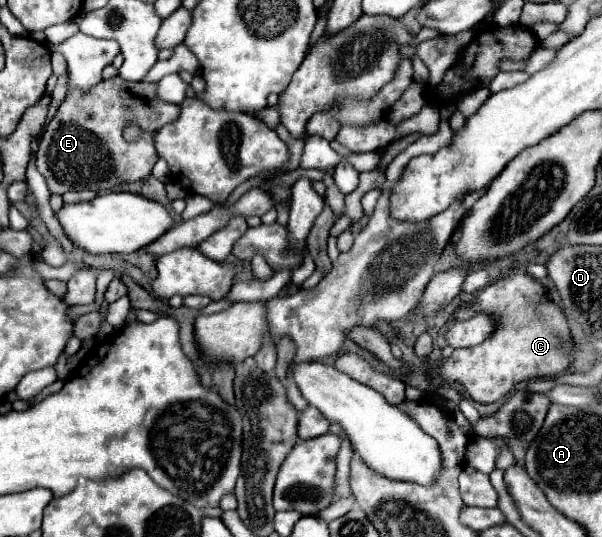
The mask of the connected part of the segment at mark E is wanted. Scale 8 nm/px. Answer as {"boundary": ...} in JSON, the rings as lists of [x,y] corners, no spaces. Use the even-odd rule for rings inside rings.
{"boundary":[[[120,74],[102,80],[88,92],[68,86],[66,98],[54,118],[46,124],[38,146],[38,172],[46,178],[52,194],[68,190],[104,192],[122,182],[138,182],[150,176],[158,156],[152,134],[180,114],[178,104],[168,104],[156,96],[154,82],[128,82]],[[126,122],[138,122],[146,132],[136,142],[122,138]]]}

